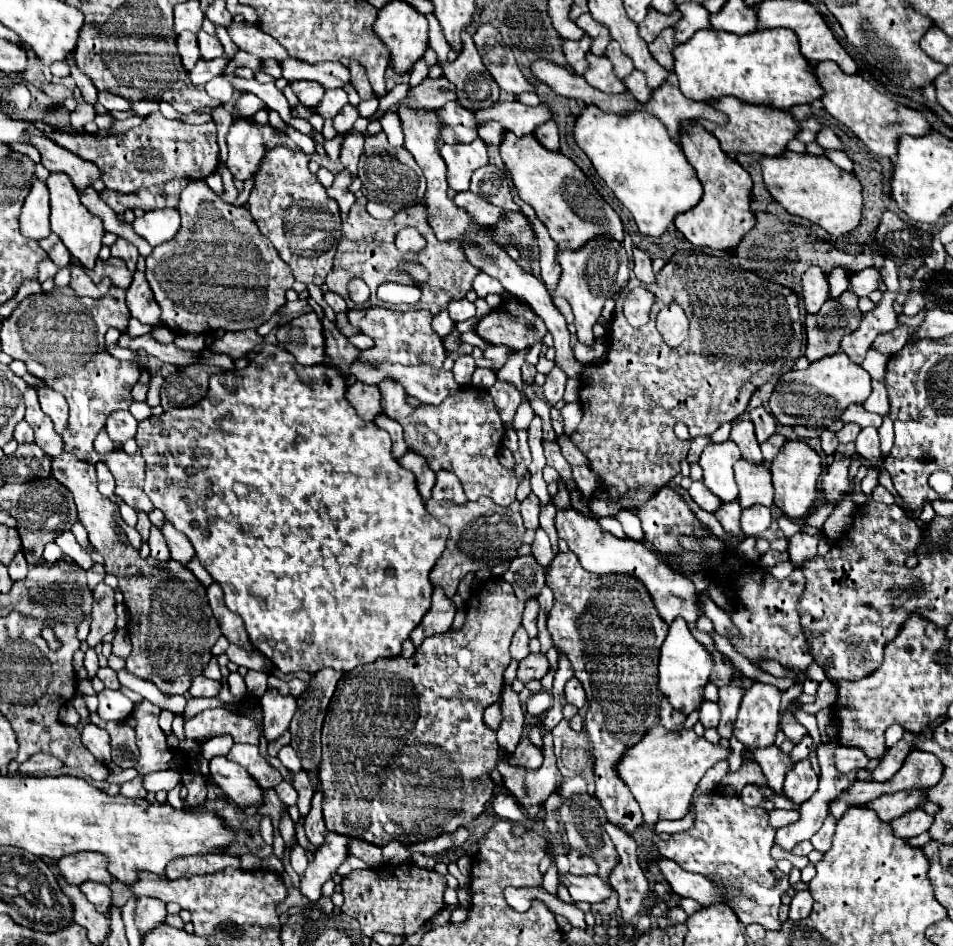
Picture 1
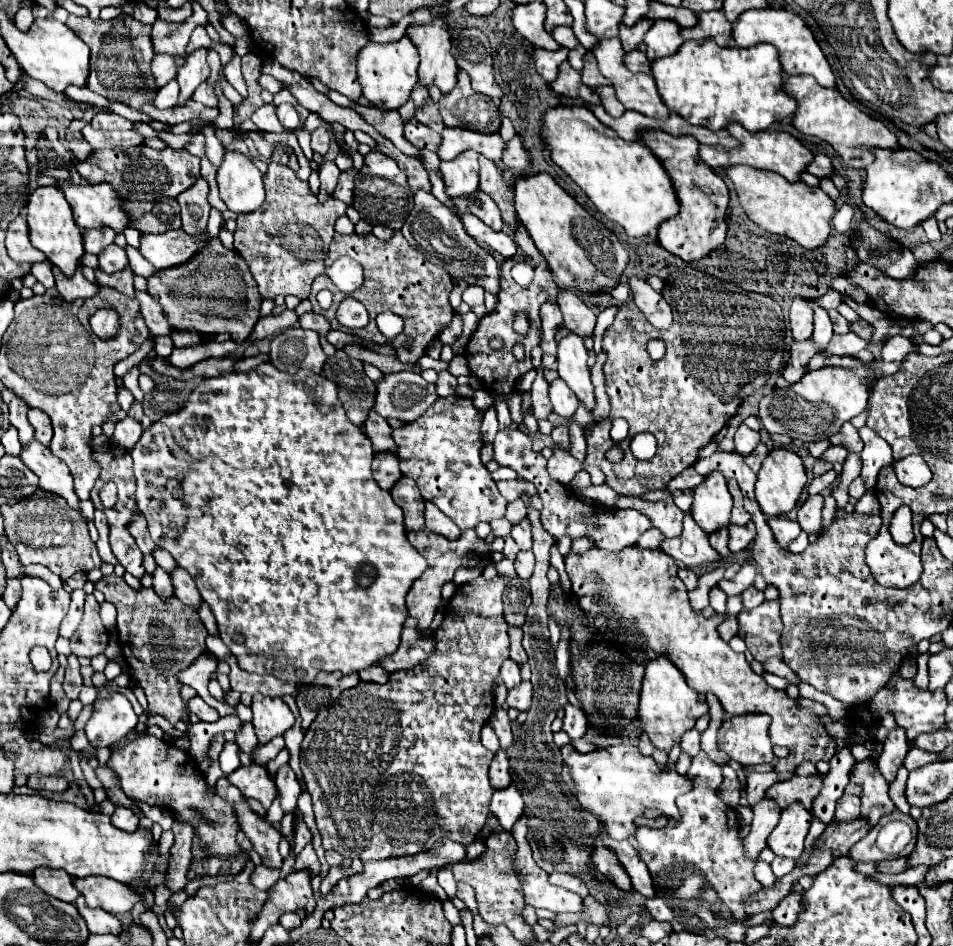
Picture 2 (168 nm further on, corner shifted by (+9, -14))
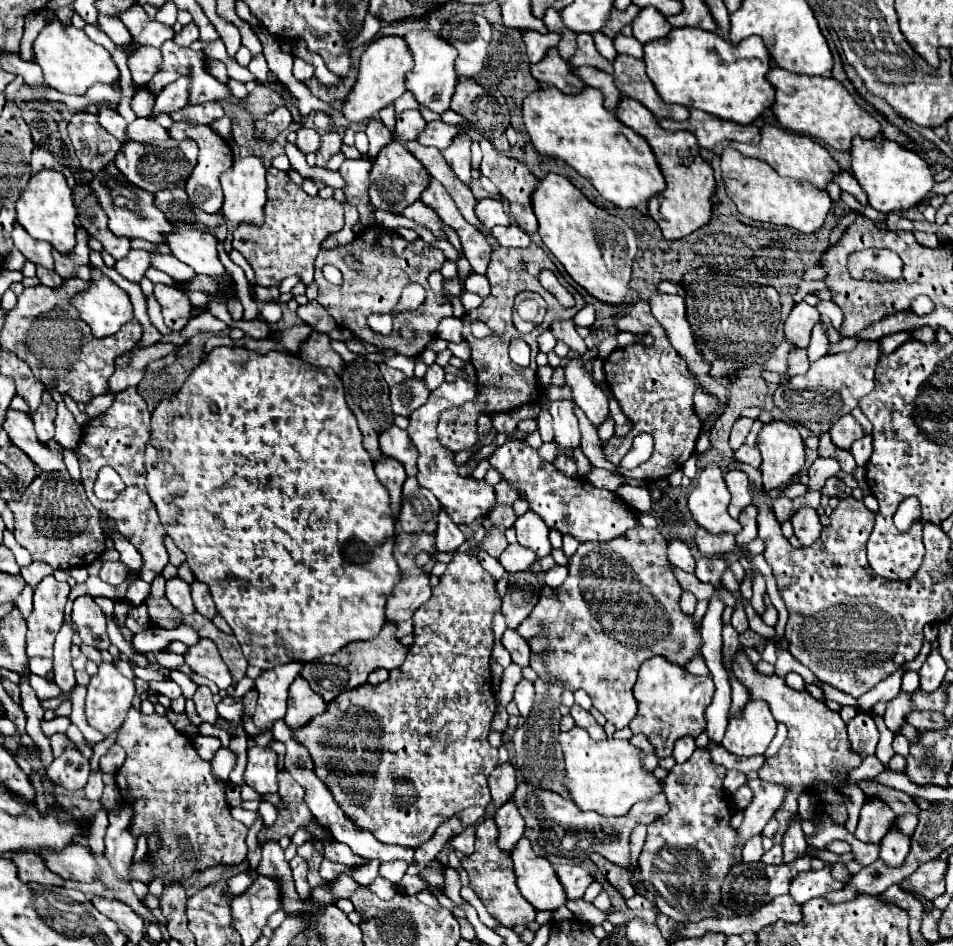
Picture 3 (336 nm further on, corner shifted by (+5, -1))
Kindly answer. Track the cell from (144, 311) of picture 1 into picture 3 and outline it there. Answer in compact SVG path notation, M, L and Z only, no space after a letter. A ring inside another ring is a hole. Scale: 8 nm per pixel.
M154 284L154 296L160 302L166 326L176 332L182 330L192 310L192 302L188 300L188 296L184 296L180 290L170 288L166 284Z

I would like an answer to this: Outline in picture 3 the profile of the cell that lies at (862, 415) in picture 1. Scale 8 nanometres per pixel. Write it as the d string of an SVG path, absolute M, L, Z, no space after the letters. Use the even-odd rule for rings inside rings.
M846 414L844 418L840 418L840 420L830 428L830 436L832 436L832 442L834 442L838 448L848 450L854 440L864 438L864 430L862 430L862 426L858 424L858 420L854 420L852 414Z

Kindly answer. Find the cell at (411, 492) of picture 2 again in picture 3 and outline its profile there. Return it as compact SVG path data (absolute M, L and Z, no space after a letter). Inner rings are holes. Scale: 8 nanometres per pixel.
M406 478L402 488L402 508L398 514L398 524L402 530L420 532L428 530L430 534L436 530L436 518L440 512L440 502L432 498L428 490L424 490L416 478Z

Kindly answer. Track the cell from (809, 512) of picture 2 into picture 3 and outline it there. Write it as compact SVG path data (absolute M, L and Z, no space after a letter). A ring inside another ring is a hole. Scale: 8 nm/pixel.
M802 506L800 510L796 510L796 514L792 516L790 522L794 526L794 534L798 536L798 540L804 546L812 546L816 542L816 538L820 536L820 532L822 532L820 516L810 506Z

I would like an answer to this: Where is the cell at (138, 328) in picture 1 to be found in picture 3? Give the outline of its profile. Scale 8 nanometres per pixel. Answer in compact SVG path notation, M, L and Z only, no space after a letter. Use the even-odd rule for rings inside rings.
M204 312L198 317L191 318L187 325L180 331L181 336L190 339L197 334L218 334L228 326L209 312Z

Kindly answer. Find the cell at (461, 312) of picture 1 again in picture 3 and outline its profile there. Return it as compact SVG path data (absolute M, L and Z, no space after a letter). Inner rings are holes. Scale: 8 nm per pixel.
M448 316L438 324L438 338L450 340L450 342L460 342L462 340L462 318Z

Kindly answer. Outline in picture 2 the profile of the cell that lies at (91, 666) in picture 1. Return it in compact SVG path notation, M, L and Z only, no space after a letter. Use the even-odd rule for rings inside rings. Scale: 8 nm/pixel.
M73 654L67 657L69 660L69 666L65 670L65 677L63 686L66 690L71 692L65 692L66 696L70 700L78 699L79 693L83 687L83 678L80 672L80 663L77 657Z

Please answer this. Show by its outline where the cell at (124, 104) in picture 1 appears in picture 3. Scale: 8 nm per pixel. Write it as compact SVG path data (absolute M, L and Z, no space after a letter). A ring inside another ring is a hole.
M100 108L98 110L98 122L104 126L104 128L108 128L120 142L126 142L128 138L126 138L126 120L118 114L118 112L114 112L114 110L108 110L108 108Z

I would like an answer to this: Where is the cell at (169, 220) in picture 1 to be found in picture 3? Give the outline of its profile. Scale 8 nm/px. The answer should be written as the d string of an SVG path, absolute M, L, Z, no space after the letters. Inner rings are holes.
M174 230L172 234L164 234L164 242L180 262L188 264L196 274L208 274L220 278L224 274L224 266L216 254L216 238L206 230Z

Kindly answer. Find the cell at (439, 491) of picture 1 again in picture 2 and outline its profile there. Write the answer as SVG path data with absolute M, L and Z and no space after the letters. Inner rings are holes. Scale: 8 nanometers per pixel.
M426 503L426 529L436 535L444 535L446 539L458 539L462 533L434 503Z

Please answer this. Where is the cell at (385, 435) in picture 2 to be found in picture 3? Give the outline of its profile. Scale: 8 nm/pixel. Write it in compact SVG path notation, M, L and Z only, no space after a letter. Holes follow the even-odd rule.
M392 424L388 430L384 430L378 436L378 440L380 440L380 450L386 456L402 462L408 476L416 476L416 446L410 444L406 430Z

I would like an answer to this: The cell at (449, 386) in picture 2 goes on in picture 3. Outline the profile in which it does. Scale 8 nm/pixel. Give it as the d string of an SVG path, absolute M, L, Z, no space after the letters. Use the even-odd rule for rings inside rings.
M432 364L432 366L428 368L426 376L424 376L424 382L428 382L428 388L430 388L430 390L436 390L436 388L444 382L444 376L446 376L444 368L442 368L440 364Z

